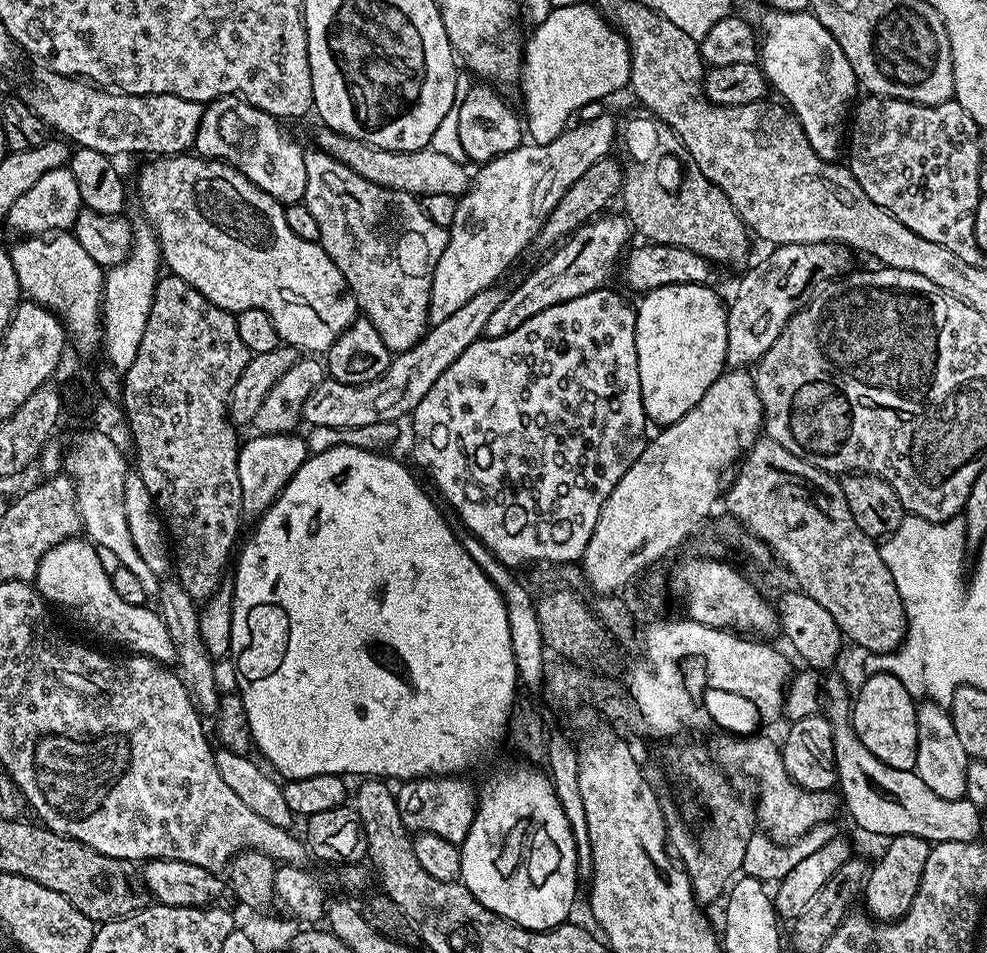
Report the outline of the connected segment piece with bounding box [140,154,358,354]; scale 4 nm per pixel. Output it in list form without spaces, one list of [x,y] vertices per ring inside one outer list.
[[[177,154],[167,158],[156,158],[151,161],[140,172],[140,204],[144,207],[147,223],[153,232],[156,233],[156,239],[160,241],[160,255],[167,271],[171,275],[182,278],[194,290],[198,290],[209,300],[214,302],[222,310],[233,314],[242,310],[266,310],[274,322],[274,330],[278,330],[281,341],[285,345],[291,346],[304,354],[324,354],[327,353],[330,346],[344,331],[352,325],[353,320],[358,316],[358,305],[356,296],[348,289],[348,283],[344,281],[342,270],[334,266],[334,262],[326,254],[326,250],[320,247],[317,242],[306,242],[306,238],[298,238],[294,230],[290,230],[289,223],[286,222],[284,213],[285,205],[275,200],[270,194],[266,194],[254,182],[250,182],[232,165],[224,163],[223,160],[205,160],[199,154]]]

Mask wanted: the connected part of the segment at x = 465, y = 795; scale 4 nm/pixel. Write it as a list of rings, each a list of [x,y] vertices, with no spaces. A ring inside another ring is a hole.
[[[463,775],[424,776],[420,780],[406,780],[399,785],[396,801],[402,814],[402,822],[409,833],[429,832],[446,838],[446,842],[461,845],[470,830],[473,818],[476,817],[478,792]]]

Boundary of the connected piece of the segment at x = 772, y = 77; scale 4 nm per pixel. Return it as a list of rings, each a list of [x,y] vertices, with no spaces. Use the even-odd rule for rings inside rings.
[[[759,2],[746,5],[742,15],[758,30],[758,63],[764,69],[765,80],[774,92],[776,88],[781,96],[777,97],[802,126],[814,154],[835,161],[846,140],[846,121],[850,116],[847,104],[851,105],[858,93],[856,75],[850,62],[846,62],[846,54],[842,54],[842,46],[808,10],[782,13]]]

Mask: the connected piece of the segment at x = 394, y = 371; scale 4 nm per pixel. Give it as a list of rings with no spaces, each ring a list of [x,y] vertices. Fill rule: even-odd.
[[[493,286],[482,290],[482,294],[474,294],[466,306],[454,310],[450,318],[431,325],[421,340],[410,350],[393,355],[388,369],[376,380],[369,384],[347,384],[326,378],[318,390],[306,398],[304,407],[305,425],[317,428],[330,426],[331,428],[361,428],[375,424],[396,424],[400,419],[411,417],[412,411],[426,398],[430,386],[442,378],[442,374],[470,346],[475,340],[484,336],[484,327],[490,314],[498,310],[506,292],[500,286]]]

